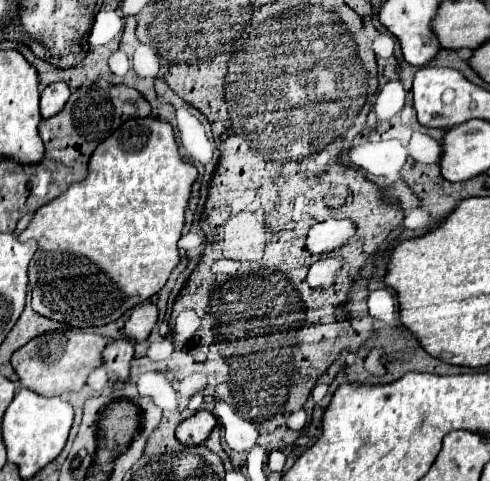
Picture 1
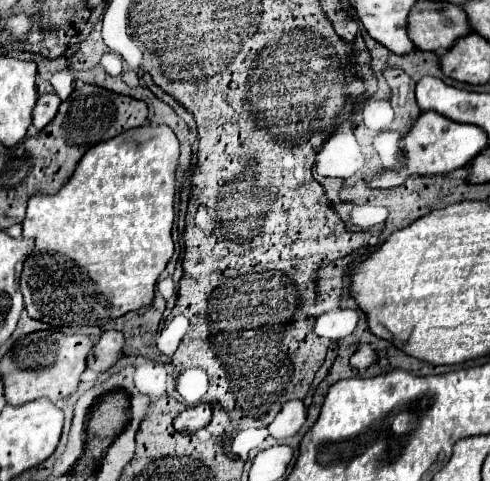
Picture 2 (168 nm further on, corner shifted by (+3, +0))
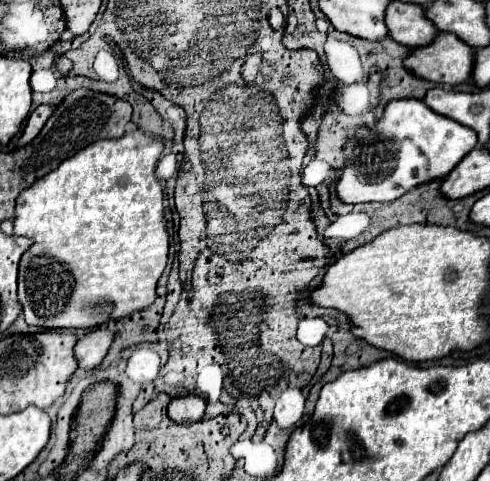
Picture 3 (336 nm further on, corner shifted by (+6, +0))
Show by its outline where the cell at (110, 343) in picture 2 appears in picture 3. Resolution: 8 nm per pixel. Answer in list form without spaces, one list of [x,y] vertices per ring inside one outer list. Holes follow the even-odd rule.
[[[93,330],[85,334],[75,346],[75,358],[79,362],[79,368],[85,368],[85,370],[97,368],[107,356],[113,344],[113,338],[115,334],[111,330]]]

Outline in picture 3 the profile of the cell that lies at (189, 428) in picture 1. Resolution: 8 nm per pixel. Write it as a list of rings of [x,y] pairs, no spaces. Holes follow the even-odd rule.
[[[199,396],[173,398],[173,402],[169,404],[169,418],[179,424],[193,424],[193,422],[203,420],[205,406],[207,402]]]

